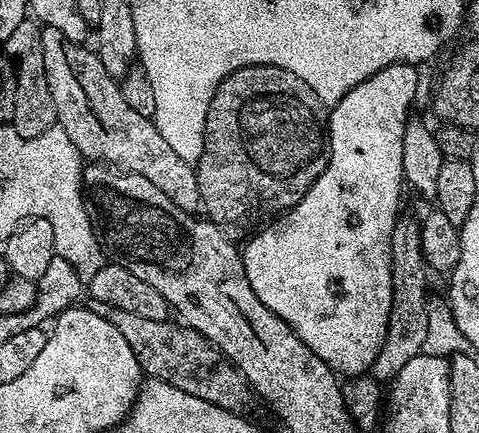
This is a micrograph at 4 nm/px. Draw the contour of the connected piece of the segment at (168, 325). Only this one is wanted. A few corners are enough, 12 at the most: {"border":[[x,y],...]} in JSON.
{"border":[[91,301],[147,379],[234,414],[246,378],[200,332]]}

